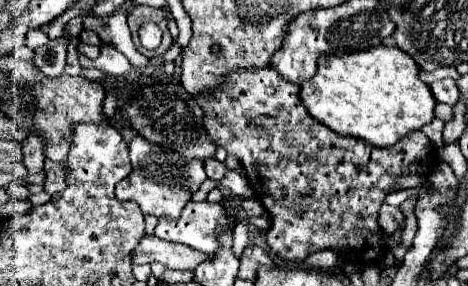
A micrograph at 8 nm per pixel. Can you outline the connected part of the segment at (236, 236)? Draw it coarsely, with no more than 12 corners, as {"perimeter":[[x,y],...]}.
{"perimeter":[[236,224],[233,252],[240,258],[248,244],[248,228]]}

